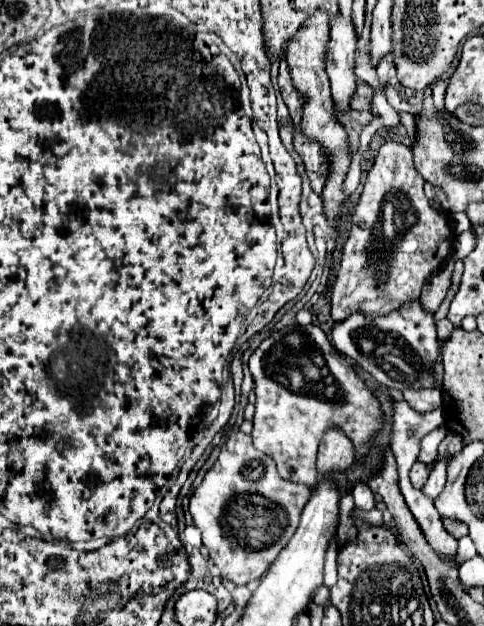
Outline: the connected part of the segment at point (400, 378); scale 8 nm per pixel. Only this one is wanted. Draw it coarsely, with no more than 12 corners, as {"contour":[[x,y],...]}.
{"contour":[[433,314],[337,322],[333,346],[393,390],[435,388]]}

